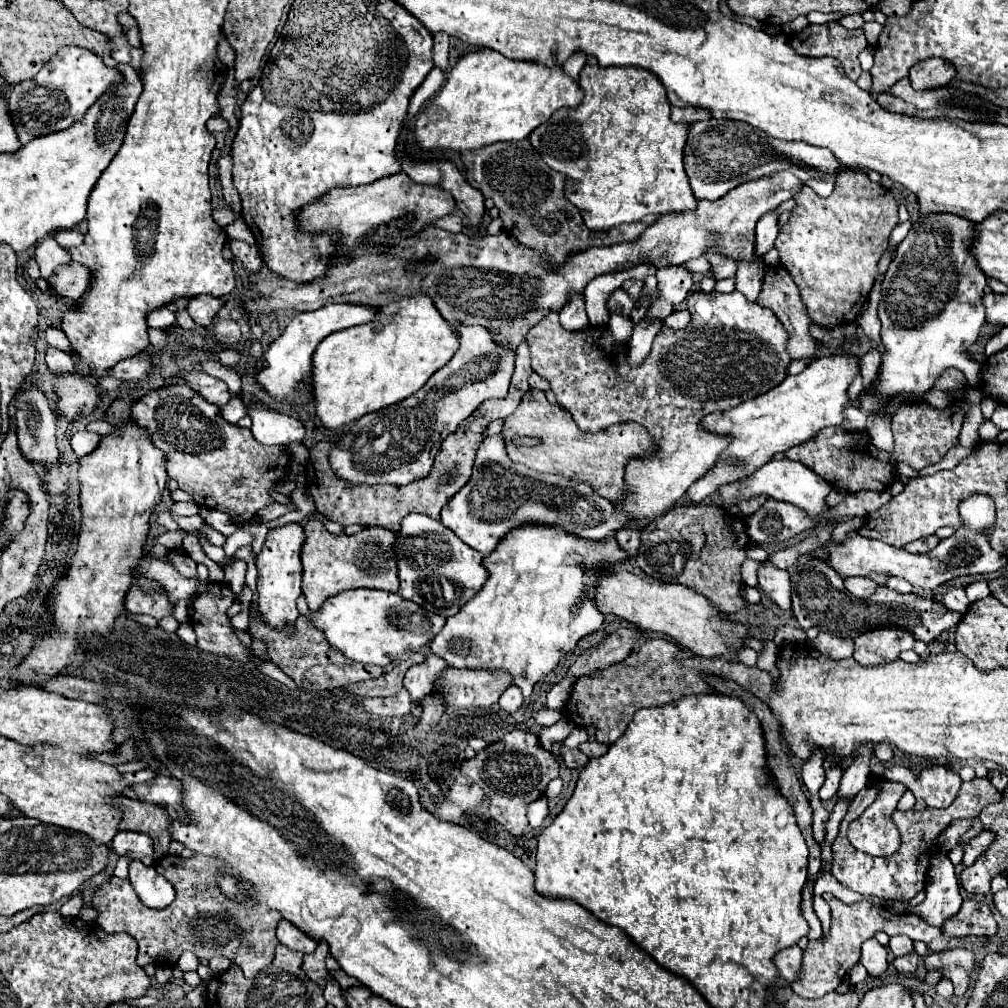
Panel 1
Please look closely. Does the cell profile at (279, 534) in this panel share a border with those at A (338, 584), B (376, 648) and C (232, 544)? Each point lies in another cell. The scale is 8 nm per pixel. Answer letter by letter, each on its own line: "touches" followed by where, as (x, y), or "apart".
A: touches (301, 561)
B: touches (296, 603)
C: touches (240, 546)

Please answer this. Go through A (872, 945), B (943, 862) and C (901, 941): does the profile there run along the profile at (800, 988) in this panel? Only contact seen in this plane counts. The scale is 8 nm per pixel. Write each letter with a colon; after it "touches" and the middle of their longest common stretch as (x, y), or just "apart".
A: touches (861, 945)
B: touches (923, 920)
C: touches (903, 934)

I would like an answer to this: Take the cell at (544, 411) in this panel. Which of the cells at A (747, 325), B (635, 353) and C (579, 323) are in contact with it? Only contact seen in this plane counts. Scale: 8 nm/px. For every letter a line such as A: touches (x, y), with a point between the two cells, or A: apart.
A: touches (606, 428)
B: apart
C: apart

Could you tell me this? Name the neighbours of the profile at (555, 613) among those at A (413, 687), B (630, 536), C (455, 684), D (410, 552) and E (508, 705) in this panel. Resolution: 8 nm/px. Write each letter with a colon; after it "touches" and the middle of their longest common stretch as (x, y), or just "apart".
A: touches (440, 657)
B: touches (622, 548)
C: touches (495, 670)
D: touches (476, 592)
E: touches (520, 689)

